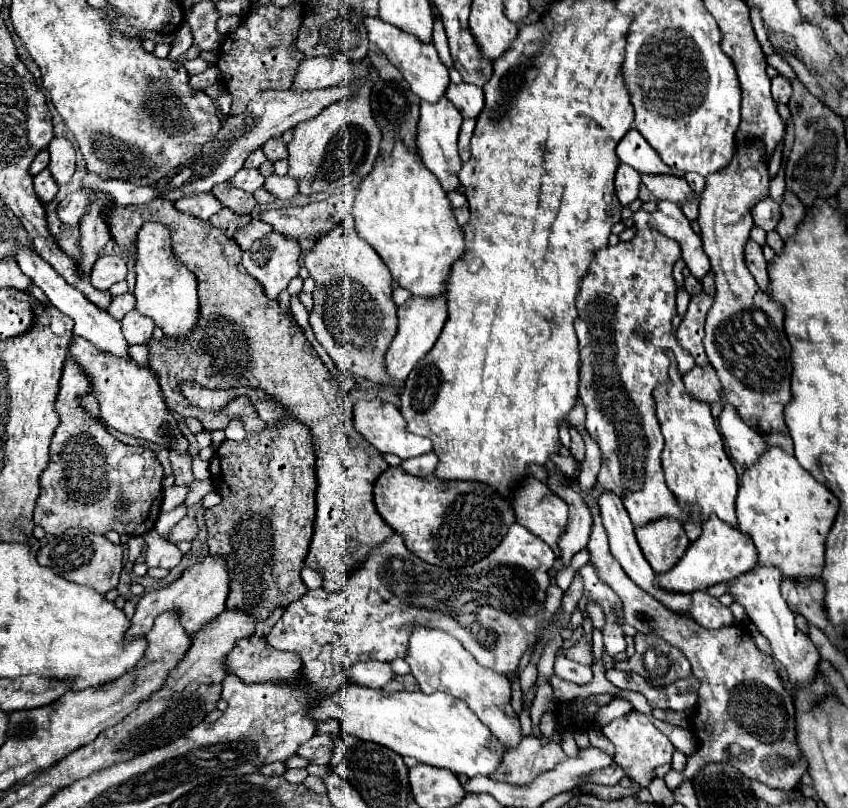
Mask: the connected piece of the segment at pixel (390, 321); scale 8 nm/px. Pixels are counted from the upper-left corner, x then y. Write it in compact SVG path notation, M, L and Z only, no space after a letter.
M347 215L343 221L337 223L329 231L329 235L323 235L315 241L311 251L305 255L305 267L309 269L311 279L315 281L313 289L313 311L311 311L311 329L317 337L317 341L323 345L323 349L329 353L329 357L337 363L337 367L343 373L361 375L373 383L383 379L383 355L395 337L397 331L397 319L395 319L395 305L391 301L391 273L387 271L387 265L381 261L381 257L373 251L371 245L367 245L355 231L355 221L351 215Z

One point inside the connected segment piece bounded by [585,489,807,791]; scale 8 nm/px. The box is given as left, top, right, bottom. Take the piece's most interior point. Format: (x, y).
(756, 734)

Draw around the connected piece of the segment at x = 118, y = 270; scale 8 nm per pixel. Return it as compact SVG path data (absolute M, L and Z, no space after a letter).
M103 255L95 261L95 267L91 271L91 285L99 291L107 291L113 283L125 281L127 267L125 259L121 255Z

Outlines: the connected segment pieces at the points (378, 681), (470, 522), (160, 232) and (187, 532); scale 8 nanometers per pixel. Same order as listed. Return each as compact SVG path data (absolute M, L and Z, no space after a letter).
M359 661L351 667L351 681L359 683L361 687L381 689L393 679L393 671L389 663L381 661Z
M399 467L381 473L373 497L379 515L405 539L407 549L439 567L465 567L483 559L499 545L507 527L515 521L513 509L491 487L467 481L439 481L435 475L413 477Z
M145 223L137 233L137 285L135 285L135 309L141 315L153 319L167 337L175 343L183 343L197 327L199 319L199 297L195 275L173 255L167 227L159 223Z
M183 517L171 531L169 531L169 541L179 543L179 541L191 541L197 535L197 523L193 517Z

